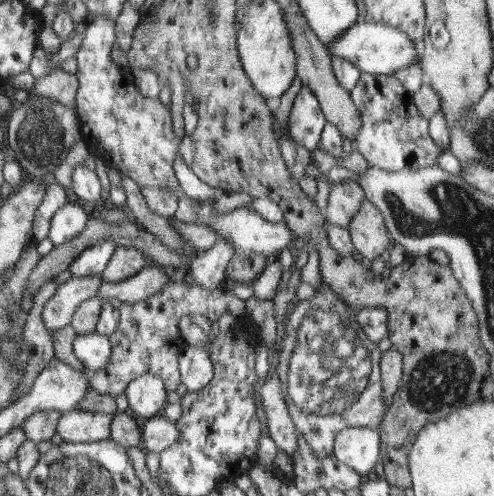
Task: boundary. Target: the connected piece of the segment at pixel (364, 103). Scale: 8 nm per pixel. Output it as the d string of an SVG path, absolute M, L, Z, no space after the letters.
M361 73L349 96L362 116L355 147L373 167L387 171L407 169L415 172L423 167L438 166L438 160L446 155L447 146L440 149L440 144L431 136L430 120L420 114L412 102L412 96L395 76Z

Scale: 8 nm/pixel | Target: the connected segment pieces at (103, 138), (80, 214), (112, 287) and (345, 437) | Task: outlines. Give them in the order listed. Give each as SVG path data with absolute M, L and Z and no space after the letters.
M96 17L88 19L86 25L86 34L76 53L79 88L75 103L83 140L91 152L104 158L140 187L172 188L180 192L180 184L174 175L180 138L174 133L169 109L158 98L146 98L132 84L126 84L124 72L112 62L115 22Z
M67 202L54 213L47 238L52 240L54 245L61 245L82 236L86 220L88 220L88 216L80 208L80 203Z
M154 265L144 267L140 274L116 282L108 283L102 280L100 289L96 291L96 298L116 298L123 304L127 302L142 301L162 291L162 287L170 281L170 277L164 272L162 266Z
M348 427L335 439L333 456L360 475L370 473L383 455L382 440L376 428Z

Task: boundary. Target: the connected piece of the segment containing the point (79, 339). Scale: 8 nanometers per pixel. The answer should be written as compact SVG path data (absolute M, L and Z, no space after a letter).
M92 331L77 335L73 342L73 350L76 358L89 372L98 371L106 365L112 353L112 344L110 337Z

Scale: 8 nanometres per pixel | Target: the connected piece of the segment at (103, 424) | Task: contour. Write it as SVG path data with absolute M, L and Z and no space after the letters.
M75 408L65 412L57 423L64 442L98 442L110 439L112 412L88 412Z

